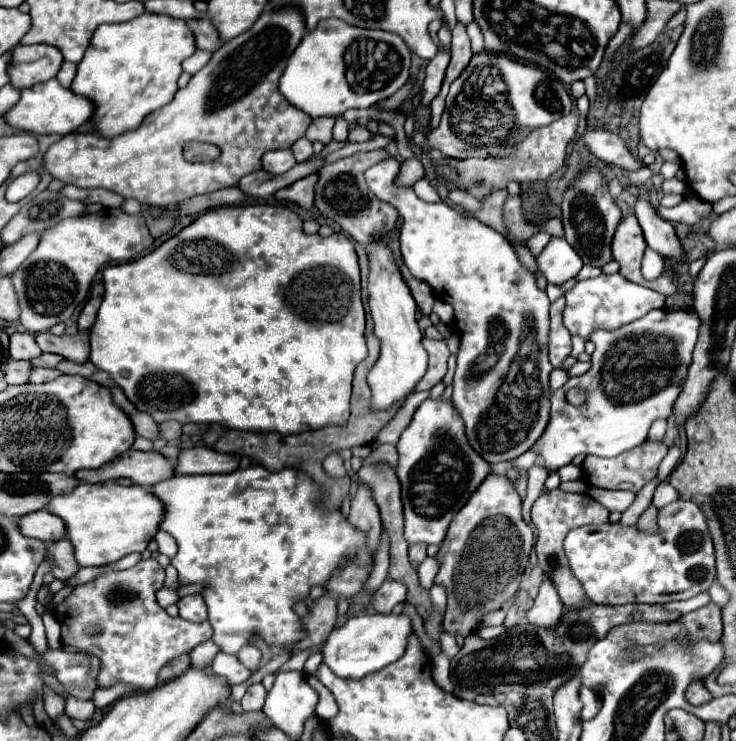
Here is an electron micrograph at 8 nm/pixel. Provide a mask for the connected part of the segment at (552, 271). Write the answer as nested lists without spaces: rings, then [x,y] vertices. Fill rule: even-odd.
[[[562,236],[552,238],[536,260],[538,260],[538,268],[542,270],[546,280],[556,286],[574,278],[582,268],[580,256]]]

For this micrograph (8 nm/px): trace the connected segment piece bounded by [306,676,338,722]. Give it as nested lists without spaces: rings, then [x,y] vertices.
[[[306,676],[306,682],[318,692],[318,696],[320,696],[320,700],[318,700],[318,704],[316,704],[316,716],[320,718],[320,720],[330,720],[336,712],[338,712],[338,704],[336,704],[336,700],[334,700],[334,696],[332,696],[332,692],[316,678],[316,676]]]

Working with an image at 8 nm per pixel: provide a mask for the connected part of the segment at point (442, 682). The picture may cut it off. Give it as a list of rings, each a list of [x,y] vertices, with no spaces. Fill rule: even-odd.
[[[438,654],[436,658],[432,658],[432,662],[434,662],[434,670],[432,670],[432,676],[434,676],[434,682],[440,686],[440,688],[444,688],[446,692],[452,692],[454,690],[454,686],[452,686],[452,682],[450,682],[450,660],[444,656],[444,654]]]

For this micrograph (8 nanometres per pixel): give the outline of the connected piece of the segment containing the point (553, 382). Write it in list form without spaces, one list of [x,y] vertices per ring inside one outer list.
[[[558,368],[558,370],[552,370],[552,374],[550,374],[550,388],[552,388],[552,392],[554,390],[558,390],[560,386],[564,386],[566,382],[568,382],[568,370],[566,368]]]

